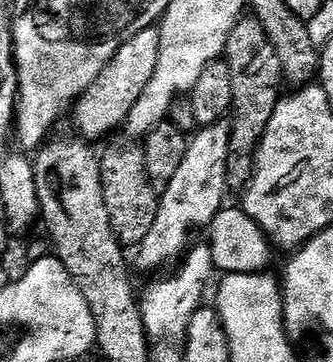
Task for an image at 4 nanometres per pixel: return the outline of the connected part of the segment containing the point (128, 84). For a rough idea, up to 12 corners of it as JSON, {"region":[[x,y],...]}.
{"region":[[157,26],[136,33],[72,108],[87,141],[125,124],[160,57]]}

